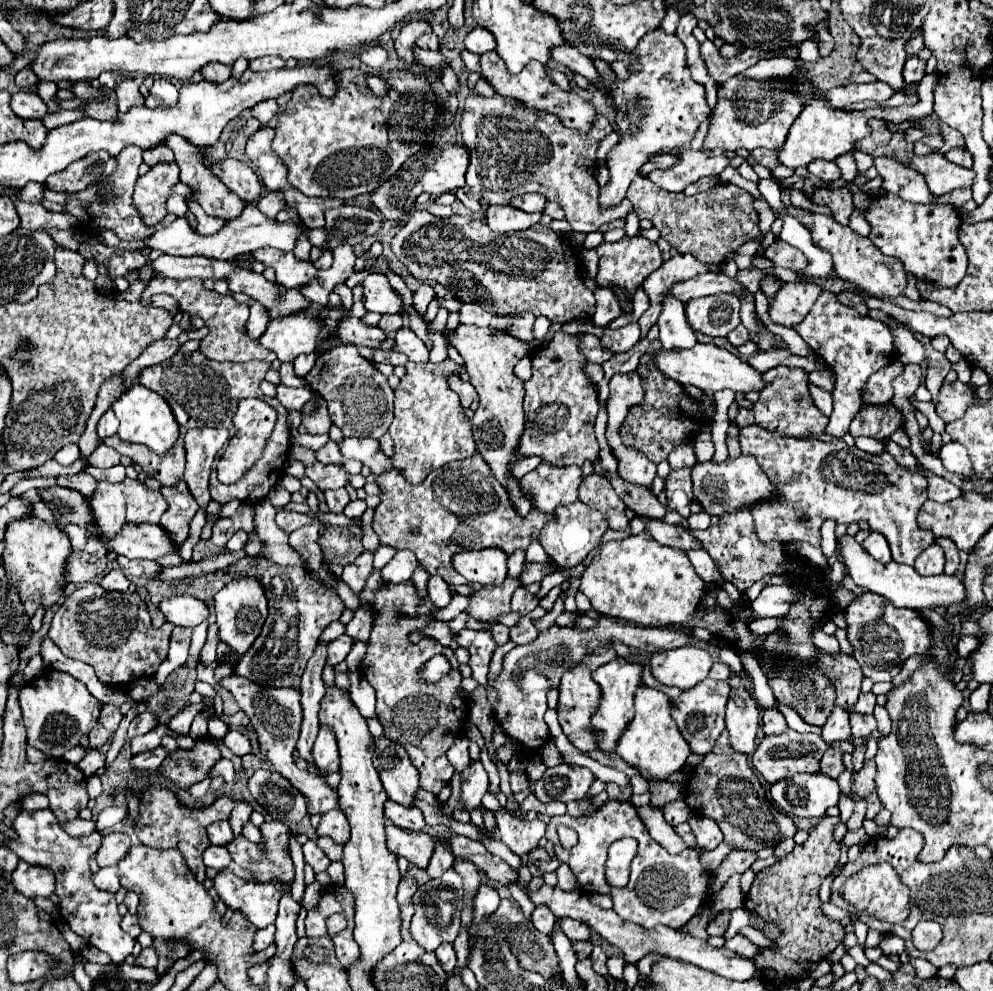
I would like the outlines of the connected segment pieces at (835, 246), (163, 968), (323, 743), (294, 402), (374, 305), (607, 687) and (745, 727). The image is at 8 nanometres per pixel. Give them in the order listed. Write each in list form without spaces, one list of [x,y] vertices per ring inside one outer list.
[[[788,207],[788,213],[794,215],[802,225],[806,225],[810,229],[812,241],[818,247],[832,253],[834,269],[836,269],[840,279],[854,283],[876,297],[894,299],[894,297],[904,295],[904,289],[908,285],[908,273],[904,271],[900,259],[888,259],[888,255],[884,255],[882,251],[876,251],[876,245],[868,237],[862,237],[862,235],[854,233],[850,227],[836,223],[834,217],[830,217],[830,215],[818,215],[818,213],[810,213],[810,211],[802,211],[802,209],[790,209],[790,207]]]
[[[154,939],[154,949],[158,951],[158,957],[160,957],[158,967],[156,967],[160,975],[164,975],[176,959],[182,959],[182,957],[188,955],[186,945],[182,945],[182,943],[164,943],[162,939]]]
[[[320,727],[320,733],[316,737],[314,749],[312,749],[314,765],[324,771],[324,773],[336,773],[340,765],[338,757],[338,747],[336,747],[336,737],[328,727]]]
[[[278,385],[278,395],[276,399],[288,409],[288,411],[300,411],[302,405],[310,399],[310,391],[300,387],[300,389],[294,389],[294,387],[286,387],[286,385]]]
[[[384,273],[368,275],[362,281],[364,287],[364,307],[376,313],[400,313],[400,297],[392,291]]]
[[[612,659],[592,673],[592,679],[602,687],[602,703],[598,713],[592,717],[592,727],[596,731],[604,731],[604,737],[600,739],[602,751],[614,751],[618,737],[634,715],[634,691],[642,681],[642,671],[644,667],[640,663],[630,663],[628,659]]]
[[[744,687],[730,691],[726,705],[726,729],[730,733],[730,745],[734,751],[750,755],[756,749],[758,707],[750,691]]]

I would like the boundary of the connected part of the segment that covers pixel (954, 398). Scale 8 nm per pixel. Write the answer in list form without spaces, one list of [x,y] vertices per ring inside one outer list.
[[[954,381],[948,385],[942,385],[940,389],[940,397],[938,397],[938,405],[936,405],[936,413],[946,421],[952,423],[960,417],[964,417],[964,411],[976,401],[976,391],[972,385],[962,383],[962,381]]]

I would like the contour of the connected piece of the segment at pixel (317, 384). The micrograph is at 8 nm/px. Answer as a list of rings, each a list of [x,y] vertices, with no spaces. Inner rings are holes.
[[[338,345],[318,355],[316,365],[304,379],[318,395],[326,397],[330,419],[342,429],[344,437],[364,435],[379,440],[388,432],[394,417],[394,389],[374,363],[364,359],[354,345]]]

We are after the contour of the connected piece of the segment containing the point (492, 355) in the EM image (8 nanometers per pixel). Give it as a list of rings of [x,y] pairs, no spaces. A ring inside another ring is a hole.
[[[458,325],[456,329],[446,329],[444,339],[458,349],[458,353],[464,359],[464,367],[470,375],[470,383],[476,387],[480,395],[480,405],[474,411],[472,417],[472,433],[478,447],[478,453],[484,457],[484,461],[492,467],[496,479],[504,483],[504,475],[510,471],[510,467],[518,461],[514,457],[514,451],[518,447],[518,439],[524,431],[524,381],[514,375],[514,365],[530,353],[530,345],[520,343],[510,333],[502,331],[502,337],[496,335],[496,331],[478,329],[470,325]]]

